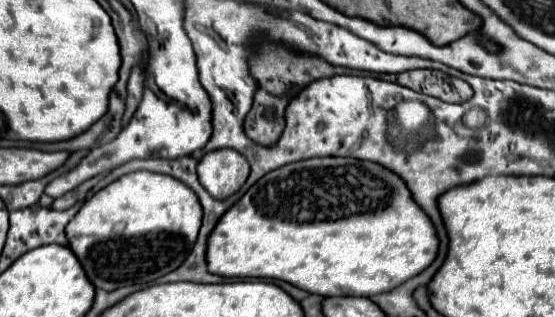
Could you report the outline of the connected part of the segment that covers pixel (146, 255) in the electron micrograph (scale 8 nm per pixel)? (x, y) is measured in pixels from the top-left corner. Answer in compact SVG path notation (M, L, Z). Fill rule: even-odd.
M134 172L88 198L68 224L66 236L90 282L102 290L116 290L134 284L150 286L176 270L192 252L200 224L200 202L184 182L168 174Z

